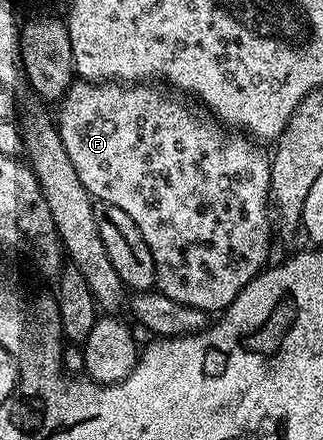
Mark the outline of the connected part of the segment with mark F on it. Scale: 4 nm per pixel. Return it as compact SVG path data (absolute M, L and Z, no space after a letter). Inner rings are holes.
M75 79L72 80L70 87L58 102L57 124L61 143L65 143L65 152L68 153L69 160L73 163L73 171L77 171L81 183L85 183L85 187L91 192L95 201L113 203L113 207L121 207L121 211L125 211L125 215L129 215L129 219L133 219L133 223L137 223L137 231L141 231L145 243L149 243L149 251L155 249L153 253L183 253L183 257L187 257L187 253L191 253L191 297L187 297L187 303L191 301L189 307L197 307L208 315L215 315L231 305L233 299L237 299L239 292L268 264L267 256L271 253L271 233L273 237L273 213L269 208L269 202L273 197L272 158L269 156L268 150L266 153L263 150L266 148L252 140L250 136L239 131L228 131L214 116L204 115L202 112L194 113L185 102L178 101L178 99L183 99L175 97L154 89L151 83L135 83L130 87L121 87L118 81L96 83Z

